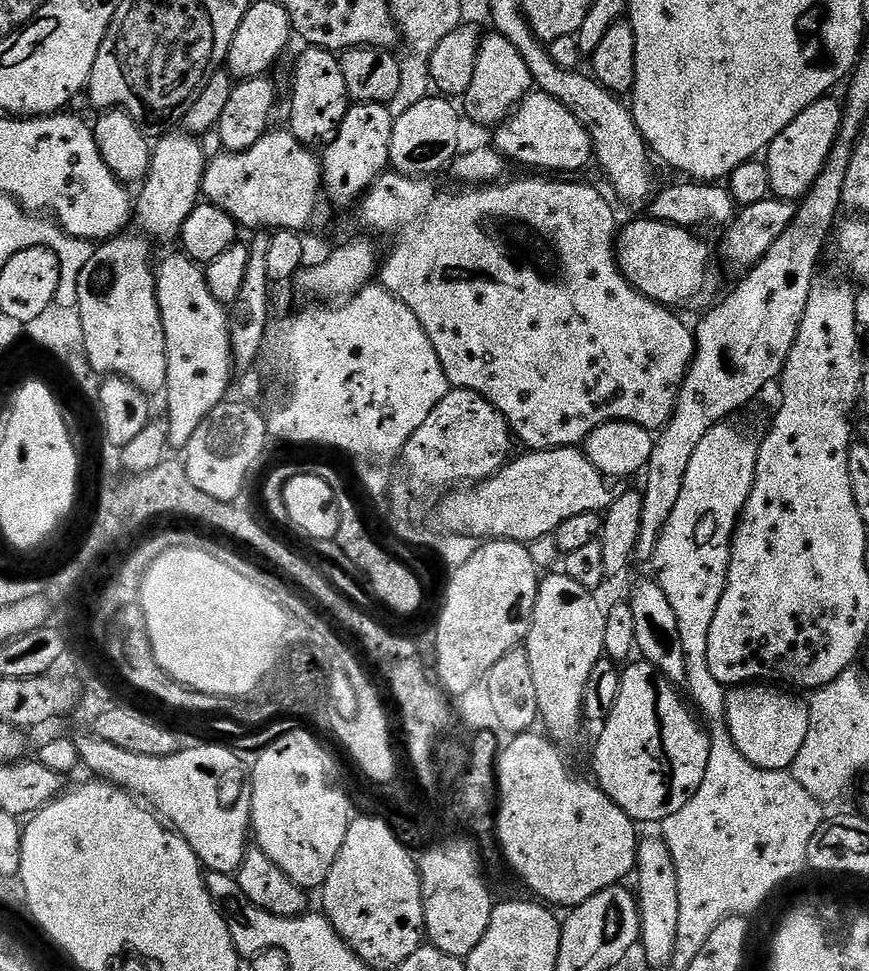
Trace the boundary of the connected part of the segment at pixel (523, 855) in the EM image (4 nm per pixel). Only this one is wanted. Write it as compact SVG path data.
M529 730L523 734L516 734L511 737L512 740L508 745L503 745L502 751L499 753L496 762L496 782L498 785L498 819L495 821L495 831L500 831L500 844L504 847L504 856L508 859L510 867L516 871L516 876L529 888L532 892L537 892L541 901L547 902L549 905L557 906L561 904L564 910L571 909L573 906L586 902L590 898L594 898L594 894L598 894L607 888L617 887L624 879L633 875L636 866L636 848L638 843L638 835L636 836L637 825L629 818L626 813L618 807L605 794L600 785L591 779L583 780L580 776L575 776L568 769L568 760L559 752L557 745L553 743L547 735L535 736L535 731Z

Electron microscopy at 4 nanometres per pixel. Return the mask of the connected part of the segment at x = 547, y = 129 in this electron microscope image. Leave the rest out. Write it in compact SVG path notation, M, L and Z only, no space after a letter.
M533 90L524 97L516 106L511 117L495 129L496 141L494 147L501 156L509 161L517 160L525 164L528 170L544 170L549 168L552 174L568 174L564 172L576 172L584 168L594 160L592 140L588 137L588 131L550 94L539 90Z

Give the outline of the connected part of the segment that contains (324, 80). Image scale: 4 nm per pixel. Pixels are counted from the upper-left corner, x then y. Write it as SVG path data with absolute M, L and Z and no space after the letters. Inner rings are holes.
M311 46L296 60L296 73L292 76L292 124L290 130L298 142L316 150L336 137L350 107L346 79L342 74L341 57L324 48Z

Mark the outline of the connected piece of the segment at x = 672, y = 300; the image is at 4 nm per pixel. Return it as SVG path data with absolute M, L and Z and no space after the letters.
M651 218L636 220L633 224L626 225L625 228L623 225L619 229L616 241L616 261L620 264L620 273L647 300L655 300L658 304L665 306L677 306L676 304L711 305L713 303L712 295L716 292L716 276L712 273L712 252L708 249L707 242L699 240L696 235L695 231Z

